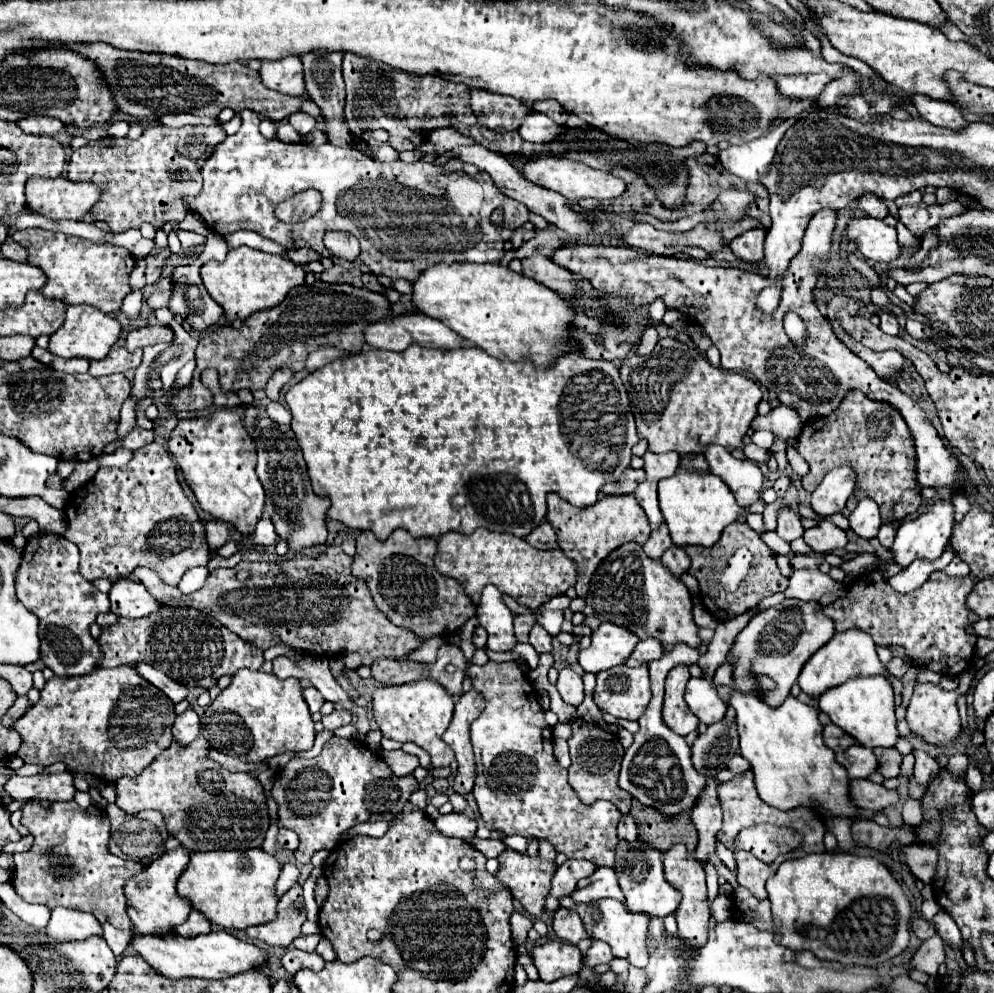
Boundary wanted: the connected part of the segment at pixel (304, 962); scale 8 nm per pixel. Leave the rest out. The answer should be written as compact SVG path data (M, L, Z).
M289 948L285 952L285 956L281 958L281 962L283 962L283 968L289 974L297 974L303 968L319 972L325 966L325 960L317 952L303 952L303 950L297 950L297 948Z

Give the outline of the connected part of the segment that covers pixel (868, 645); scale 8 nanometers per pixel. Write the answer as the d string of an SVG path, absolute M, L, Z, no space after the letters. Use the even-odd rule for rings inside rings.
M853 628L847 632L835 634L831 642L827 642L807 660L807 664L799 674L799 688L811 698L819 698L827 688L845 684L847 680L851 680L851 676L873 676L873 674L884 672L886 672L885 666L877 658L875 642L871 640L871 636L865 632L859 632L859 628Z

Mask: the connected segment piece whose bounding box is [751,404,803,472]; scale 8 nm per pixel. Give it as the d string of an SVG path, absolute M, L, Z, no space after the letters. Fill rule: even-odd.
M783 404L775 406L767 416L757 416L751 422L751 430L769 430L775 436L775 442L771 446L771 452L775 454L775 460L779 464L779 472L785 472L787 458L785 458L785 448L787 440L793 436L799 436L801 432L801 420L799 414L793 408L787 408Z

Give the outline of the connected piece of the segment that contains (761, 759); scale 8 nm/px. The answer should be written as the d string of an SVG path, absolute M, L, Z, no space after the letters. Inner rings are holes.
M733 690L731 706L737 712L741 756L751 764L757 792L765 804L779 808L783 812L795 810L797 806L805 806L805 808L819 808L825 812L825 816L835 816L835 818L857 818L859 816L857 806L849 798L847 770L843 770L843 766L837 764L833 750L829 750L823 744L823 738L821 738L823 726L819 724L817 710L813 706L807 706L799 702L797 698L789 696L779 708L769 708L759 698L759 694L743 694L739 690Z

